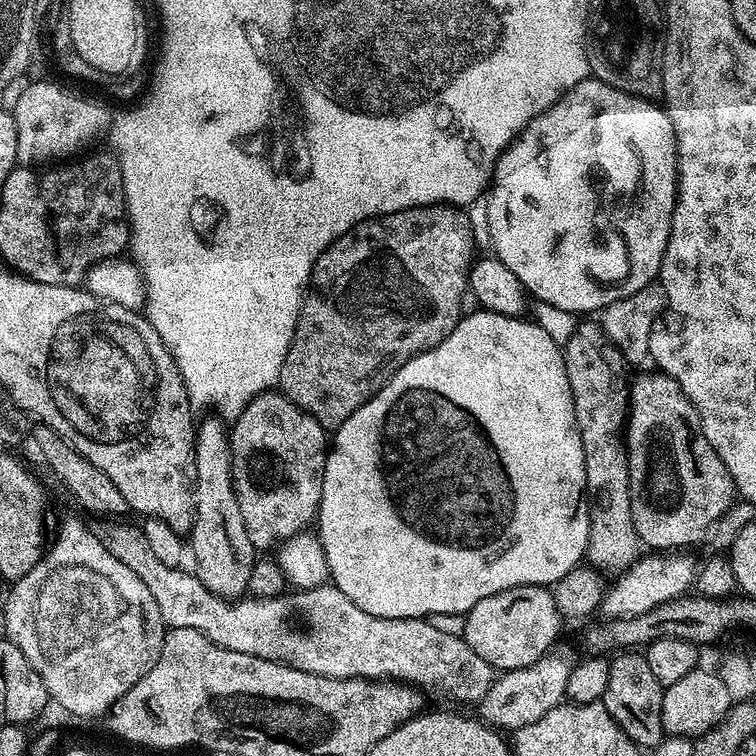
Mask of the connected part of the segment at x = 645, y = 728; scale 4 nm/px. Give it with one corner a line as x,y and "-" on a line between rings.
624,650
610,660
610,682
603,698
604,709
622,726
625,734
641,750
651,750
660,745
666,733
662,726
663,686
650,674
650,662
639,651

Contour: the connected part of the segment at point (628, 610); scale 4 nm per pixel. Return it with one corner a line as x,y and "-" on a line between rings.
644,554
636,563
631,564
624,573
621,573
615,580
616,585
609,587
604,594
603,611
608,611
607,615
612,618
622,616
633,616
634,614
644,614
646,610
652,610
659,604
685,595
693,587
694,577
697,575
697,565
692,565
692,560
688,554

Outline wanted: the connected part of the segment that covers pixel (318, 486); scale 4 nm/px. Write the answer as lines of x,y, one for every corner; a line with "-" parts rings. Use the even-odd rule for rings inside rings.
269,390
261,396
256,396
242,410
242,414
236,417
230,428
230,443
232,445
232,485
238,498
238,510
242,514
242,522
246,522
246,530
250,534
250,542
257,550
273,548
279,543
288,540
289,537
303,531
308,523
317,519
320,510
320,499
322,498
322,486
324,485
324,467
328,461
330,451
330,440
326,437
326,430
310,414
306,414
297,404
290,402
287,396
279,390

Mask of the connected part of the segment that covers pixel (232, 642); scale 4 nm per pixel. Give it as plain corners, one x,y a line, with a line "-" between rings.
120,518
97,520
100,521
91,525
92,532
122,566
142,578
154,602
158,602
158,614
162,614
162,622
168,628
198,630
198,634
226,650
277,660
319,676
399,680
425,689
440,684
446,695
464,704
475,705
490,690
493,668
470,650
463,636
442,634
431,619
391,620
366,614
366,610
354,606
342,590
328,582
319,588
292,590
283,596
228,601
206,590
193,573
163,564
154,555
143,527
123,524

